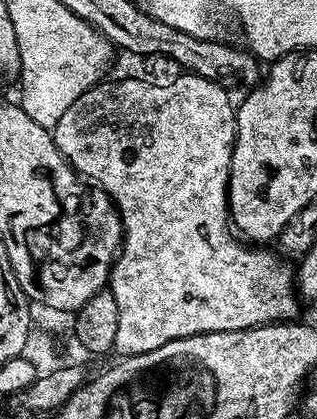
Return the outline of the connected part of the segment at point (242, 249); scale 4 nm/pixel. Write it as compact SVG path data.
M179 73L179 76L172 83L150 83L147 79L115 79L112 83L107 82L98 82L94 87L90 87L84 95L77 97L77 101L73 101L73 105L69 105L69 109L65 109L64 115L61 116L61 121L57 121L57 125L53 129L53 134L60 155L65 156L68 163L71 164L72 168L78 174L103 188L104 193L115 202L115 207L119 211L119 216L123 222L123 246L119 248L119 254L115 256L115 261L111 264L111 277L109 280L109 289L113 293L113 297L117 297L117 341L115 342L115 351L123 357L128 355L144 355L153 349L161 349L161 345L165 345L169 341L177 341L185 337L204 335L205 333L213 333L214 331L253 329L254 327L263 327L266 323L282 323L284 321L294 320L298 316L295 314L299 311L301 300L297 294L297 279L293 274L293 267L290 267L286 263L288 260L282 254L276 253L274 250L272 250L273 252L267 251L271 249L263 245L248 245L246 242L240 241L233 234L233 224L229 218L227 209L227 186L229 185L229 177L231 176L231 158L235 152L235 112L237 110L236 104L234 102L231 104L232 92L228 88L222 87L220 83L214 83L205 77L190 73Z

